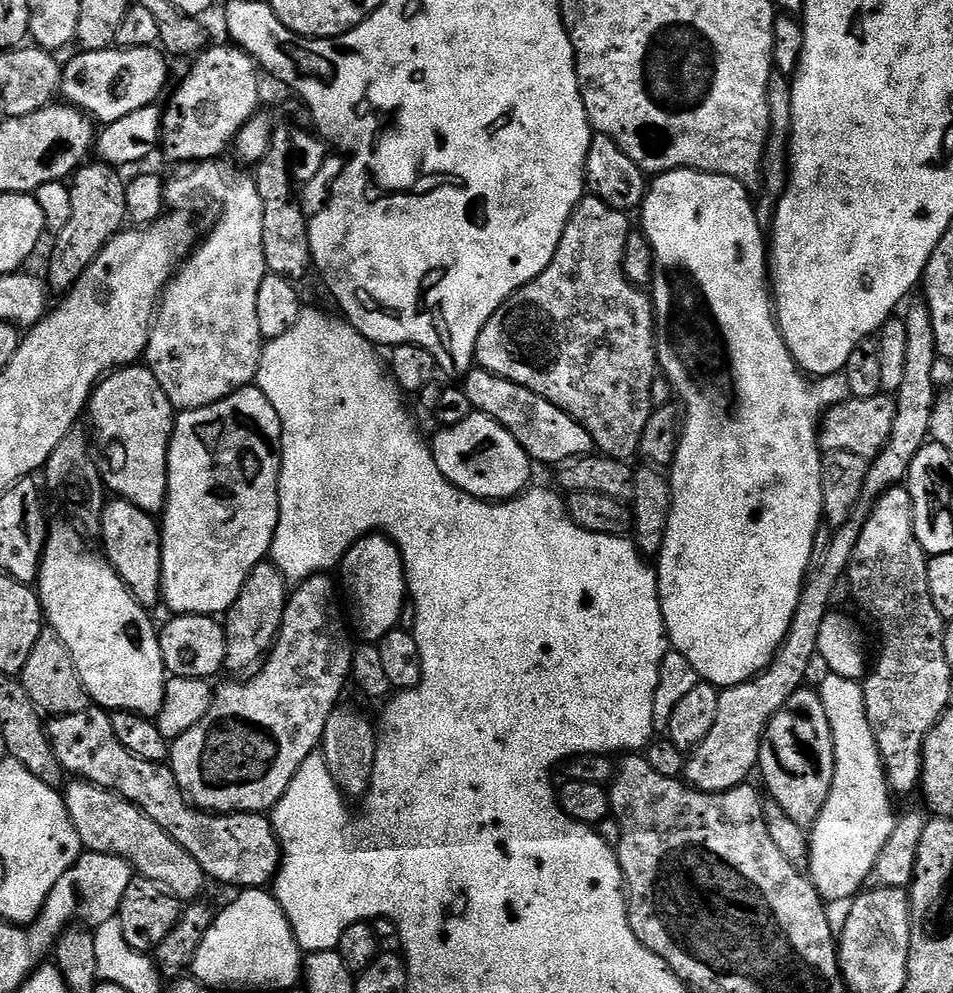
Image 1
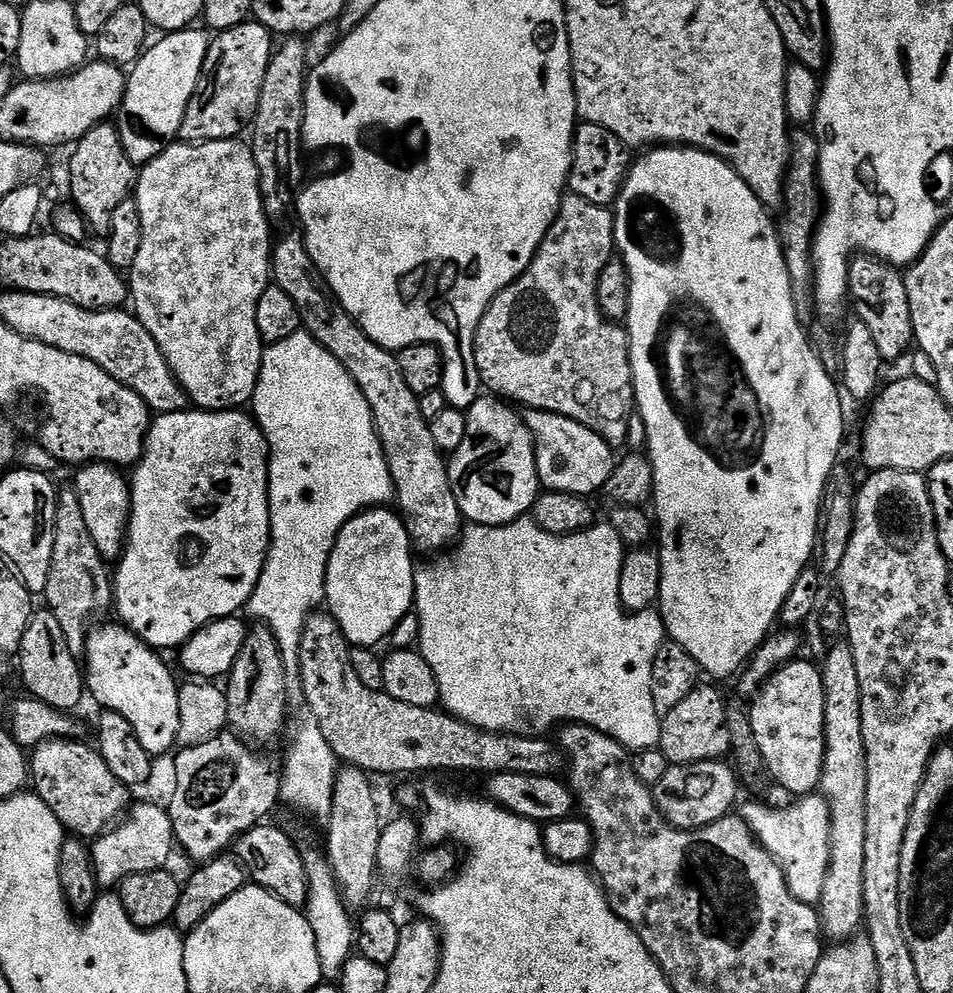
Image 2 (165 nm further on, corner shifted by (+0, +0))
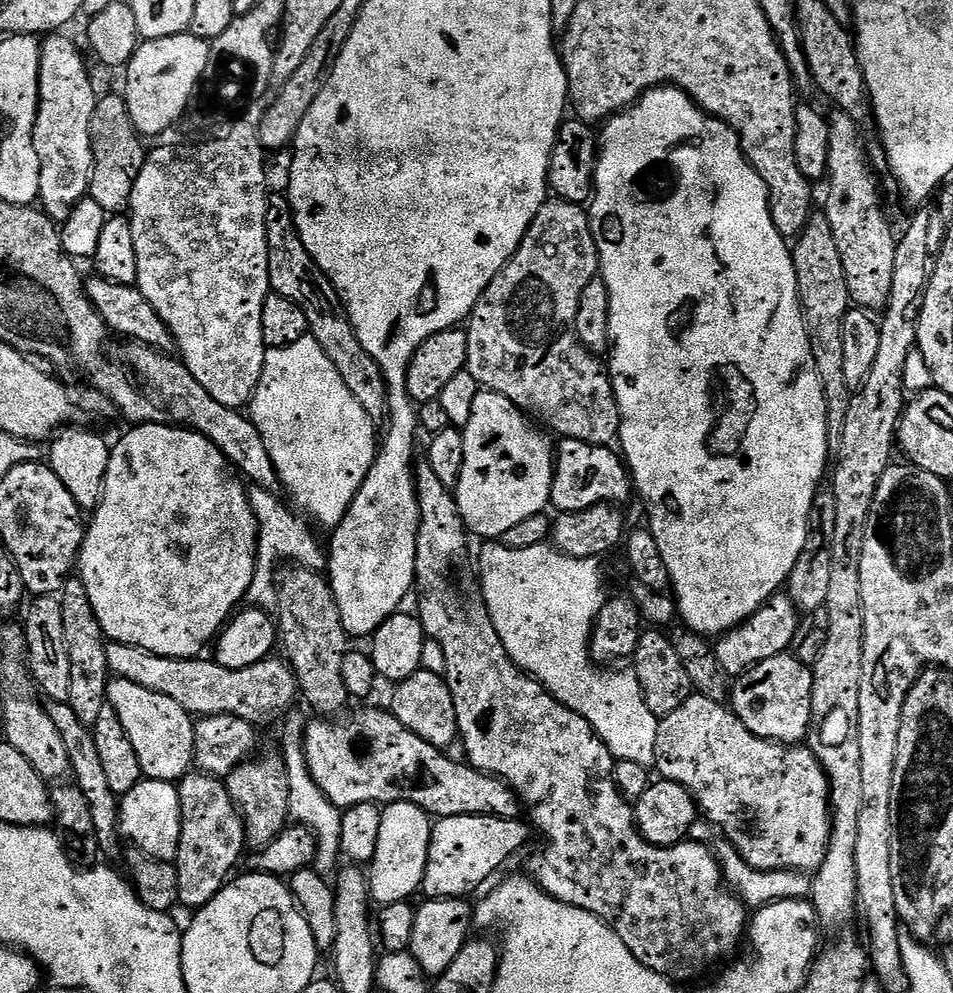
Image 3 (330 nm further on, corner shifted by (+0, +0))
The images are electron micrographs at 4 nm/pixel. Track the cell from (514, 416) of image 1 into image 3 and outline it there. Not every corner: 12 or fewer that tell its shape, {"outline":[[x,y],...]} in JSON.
{"outline":[[561,439],[551,507],[623,505],[630,473],[611,447]]}

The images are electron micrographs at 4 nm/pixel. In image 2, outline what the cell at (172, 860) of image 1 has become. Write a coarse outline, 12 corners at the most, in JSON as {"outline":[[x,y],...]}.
{"outline":[[47,740],[30,784],[65,833],[95,838],[130,790],[91,743]]}

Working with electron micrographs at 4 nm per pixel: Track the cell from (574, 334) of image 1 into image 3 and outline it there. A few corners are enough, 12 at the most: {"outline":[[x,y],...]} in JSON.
{"outline":[[545,200],[466,321],[466,371],[565,440],[620,411],[576,333],[600,255]]}

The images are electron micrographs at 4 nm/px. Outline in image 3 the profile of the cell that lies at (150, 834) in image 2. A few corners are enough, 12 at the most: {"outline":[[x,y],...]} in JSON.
{"outline":[[141,780],[120,801],[120,834],[156,860],[175,861],[180,790]]}

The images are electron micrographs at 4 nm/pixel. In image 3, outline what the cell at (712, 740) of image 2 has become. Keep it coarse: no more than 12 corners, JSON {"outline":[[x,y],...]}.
{"outline":[[693,694],[654,768],[748,868],[815,874],[832,833],[807,746]]}

